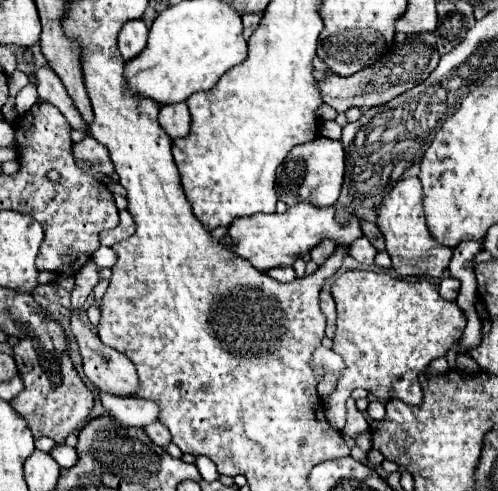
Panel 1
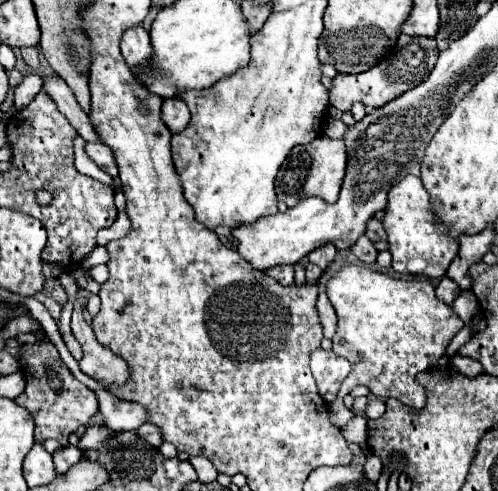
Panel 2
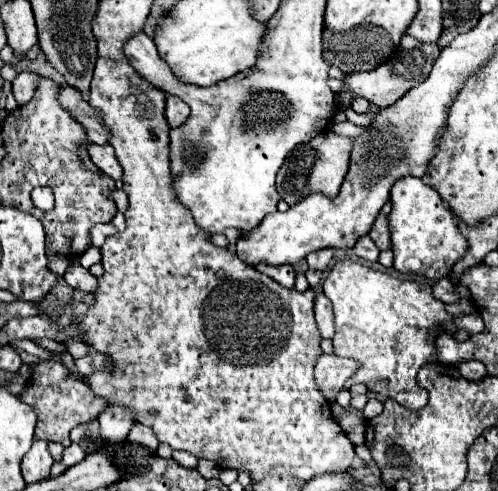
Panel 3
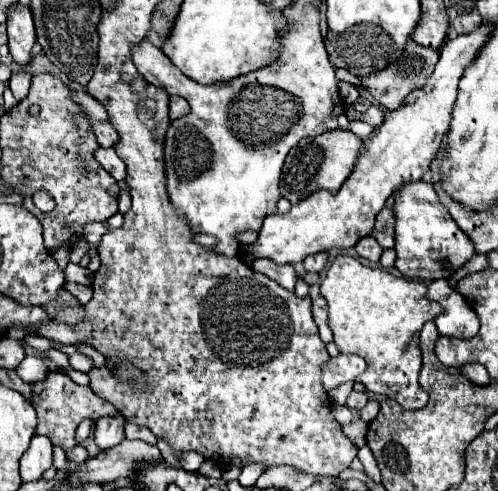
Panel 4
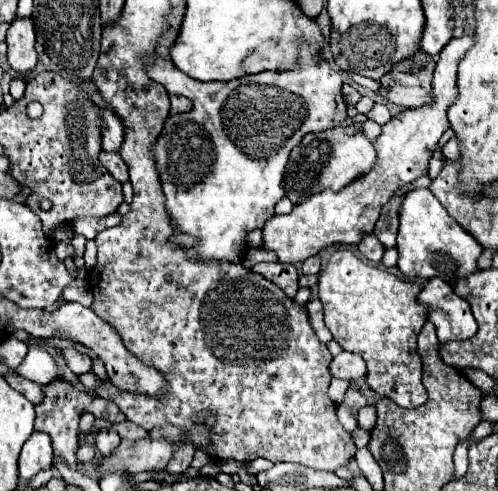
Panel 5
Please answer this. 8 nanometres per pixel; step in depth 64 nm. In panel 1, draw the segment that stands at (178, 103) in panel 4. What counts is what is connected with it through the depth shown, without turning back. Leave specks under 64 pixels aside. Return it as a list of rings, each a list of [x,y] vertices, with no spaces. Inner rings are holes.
[[[184,102],[162,106],[158,122],[160,122],[164,132],[172,140],[188,136],[188,132],[190,132],[190,112],[188,112],[188,106]]]

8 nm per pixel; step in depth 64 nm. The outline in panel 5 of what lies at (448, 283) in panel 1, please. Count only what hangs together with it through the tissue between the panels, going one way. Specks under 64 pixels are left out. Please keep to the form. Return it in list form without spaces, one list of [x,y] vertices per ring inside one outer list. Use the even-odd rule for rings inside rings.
[[[442,278],[428,280],[418,300],[430,308],[428,320],[436,326],[438,340],[442,344],[472,338],[476,334],[478,324],[468,302],[456,296],[456,292]]]

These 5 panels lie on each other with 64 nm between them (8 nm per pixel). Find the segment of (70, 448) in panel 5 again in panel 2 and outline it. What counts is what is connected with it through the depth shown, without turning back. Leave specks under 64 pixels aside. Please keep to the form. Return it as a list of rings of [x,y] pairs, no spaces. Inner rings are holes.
[[[40,330],[34,332],[40,336],[40,342],[24,344],[20,348],[20,372],[26,376],[26,390],[16,398],[16,404],[26,408],[34,416],[34,438],[42,442],[46,438],[58,440],[62,446],[68,444],[68,436],[78,430],[78,426],[86,426],[90,418],[98,410],[98,398],[92,390],[88,390],[82,382],[74,378],[68,366],[62,362],[56,346],[50,338]]]

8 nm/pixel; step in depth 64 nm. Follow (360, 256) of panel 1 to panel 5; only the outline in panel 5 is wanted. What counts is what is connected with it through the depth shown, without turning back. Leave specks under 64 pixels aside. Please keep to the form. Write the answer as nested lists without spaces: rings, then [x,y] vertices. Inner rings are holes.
[[[368,234],[362,238],[362,242],[358,244],[358,250],[364,258],[372,260],[372,262],[380,262],[382,254],[384,254],[384,246],[380,244],[380,240],[376,240],[374,234]]]

